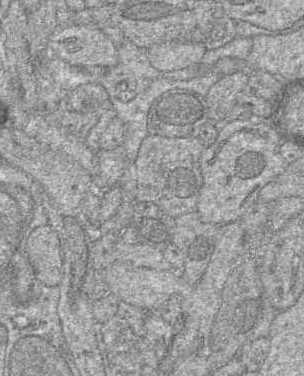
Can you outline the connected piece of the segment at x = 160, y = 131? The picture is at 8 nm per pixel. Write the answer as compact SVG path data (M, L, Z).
M172 89L152 103L147 116L148 135L196 137L208 120L206 98L186 89Z

